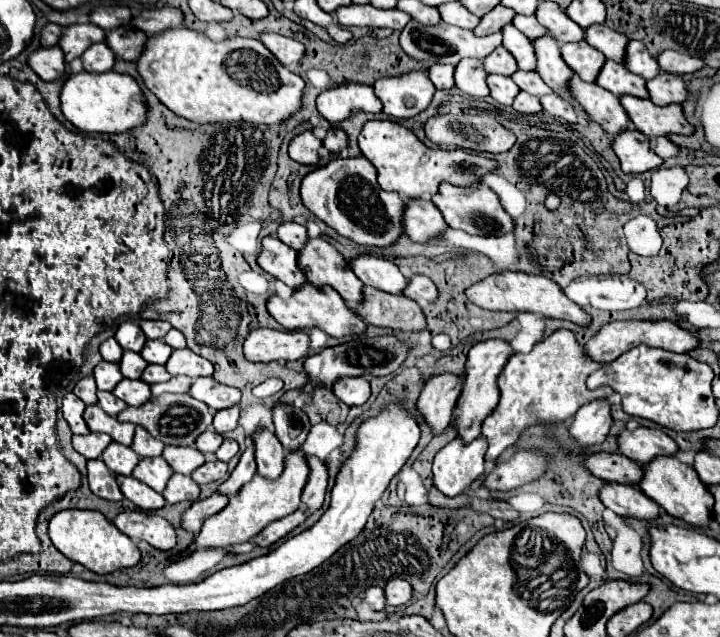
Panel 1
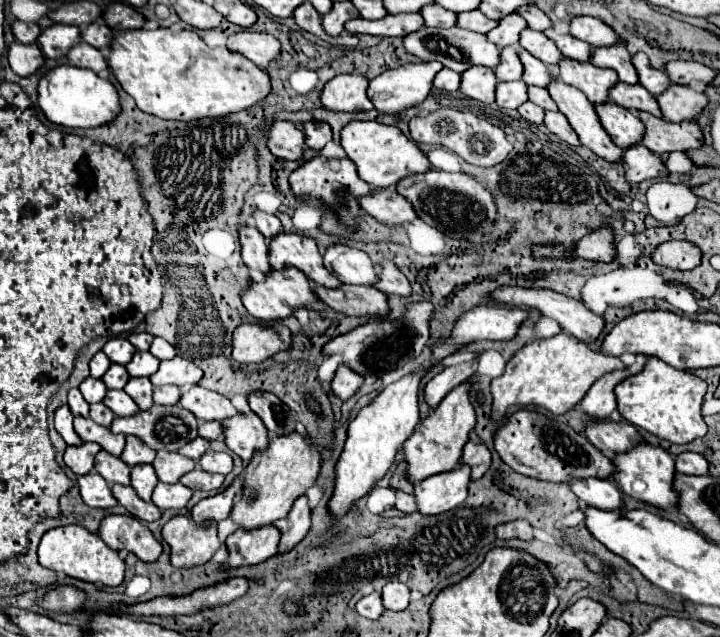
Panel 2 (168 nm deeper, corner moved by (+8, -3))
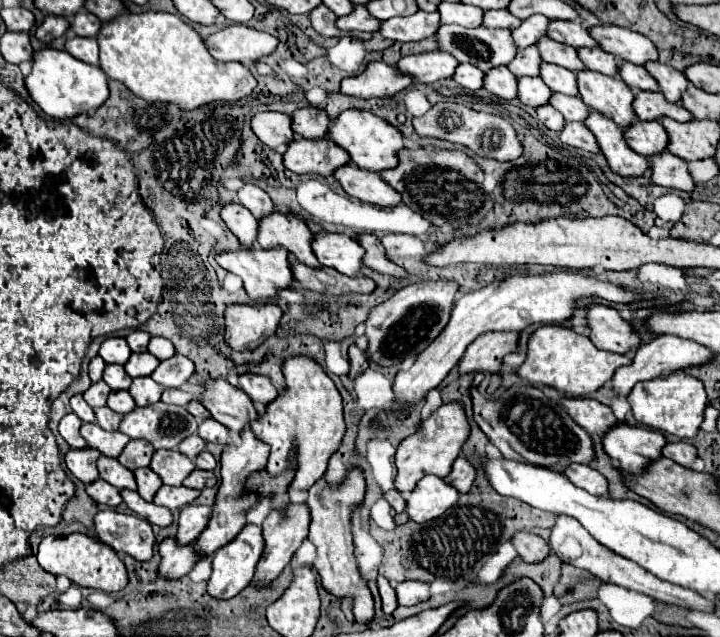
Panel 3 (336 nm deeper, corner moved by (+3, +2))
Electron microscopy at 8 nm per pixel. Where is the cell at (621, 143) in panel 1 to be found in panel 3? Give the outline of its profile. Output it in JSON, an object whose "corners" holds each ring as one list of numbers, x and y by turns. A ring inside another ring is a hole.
{"corners":[[667,151,649,157,649,171,653,183,657,185,673,187,679,191,693,191,695,187,687,169,687,161,681,161,681,157,671,155]]}

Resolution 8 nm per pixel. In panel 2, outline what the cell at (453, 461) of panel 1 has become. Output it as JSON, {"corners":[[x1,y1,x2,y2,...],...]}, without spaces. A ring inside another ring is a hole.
{"corners":[[466,464,446,474,434,474,414,484,414,496,418,512,424,516,436,516,448,512,464,502,468,494,470,468]]}

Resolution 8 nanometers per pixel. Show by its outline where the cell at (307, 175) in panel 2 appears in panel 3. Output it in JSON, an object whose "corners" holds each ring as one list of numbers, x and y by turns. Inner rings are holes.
{"corners":[[295,139,289,143,289,149,283,155,285,167,297,175,321,175,329,177,339,167,349,165,349,153,327,139]]}

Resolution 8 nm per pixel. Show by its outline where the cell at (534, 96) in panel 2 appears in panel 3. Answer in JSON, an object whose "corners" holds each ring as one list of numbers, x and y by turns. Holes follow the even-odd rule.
{"corners":[[553,93,549,103,561,111,561,115,567,119,567,121,583,121,589,113,587,105,581,101,579,95,575,97,569,97,569,95,563,95,563,93]]}

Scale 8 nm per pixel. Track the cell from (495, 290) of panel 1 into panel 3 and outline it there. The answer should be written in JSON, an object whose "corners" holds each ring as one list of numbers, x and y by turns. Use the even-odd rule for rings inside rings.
{"corners":[[589,305,585,307,587,327,591,329,589,339,597,349,627,353,639,347,639,337,631,325,619,317,619,313,609,305]]}

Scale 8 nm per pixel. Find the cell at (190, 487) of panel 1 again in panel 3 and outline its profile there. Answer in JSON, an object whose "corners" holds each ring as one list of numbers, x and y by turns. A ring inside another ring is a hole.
{"corners":[[163,485,159,489,159,493,155,495,153,503,157,505,163,505,171,511,175,509,183,509,185,505,189,505,193,499,199,497,199,491,197,489,189,489,185,485,179,485,179,487,169,487,169,485]]}

